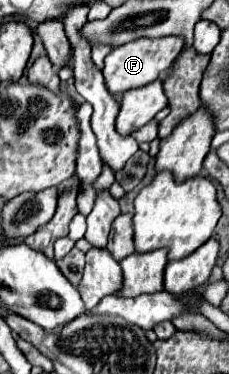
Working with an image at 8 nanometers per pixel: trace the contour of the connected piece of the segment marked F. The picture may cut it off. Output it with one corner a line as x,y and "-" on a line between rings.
164,36
164,38
138,38
128,44
112,48
112,52
106,56
104,62
104,80
110,94
124,94
126,90
146,86
162,76
170,68
170,64
178,58
178,54
184,48
184,38
180,36

